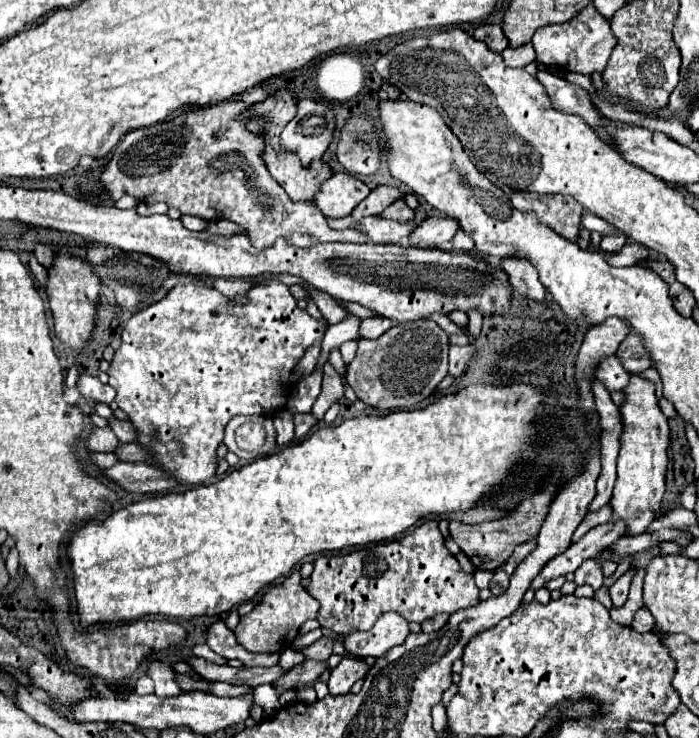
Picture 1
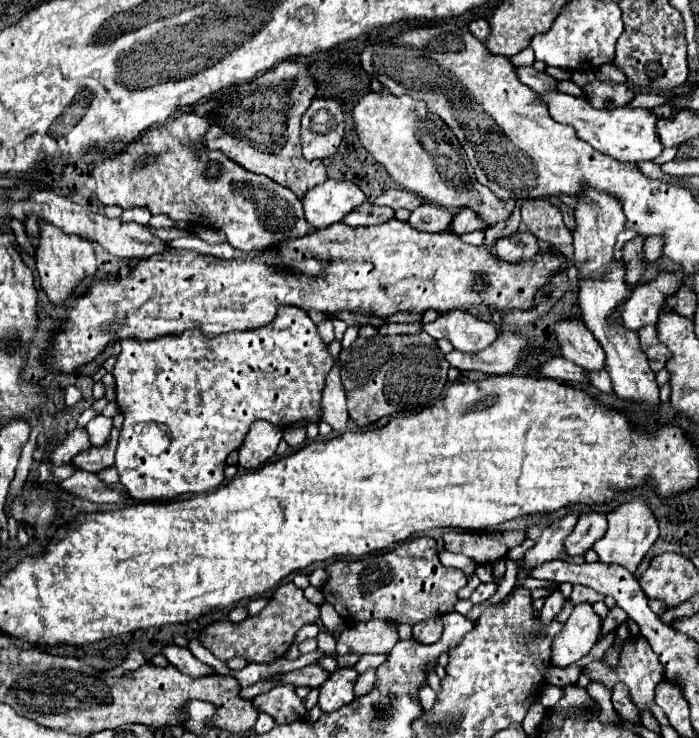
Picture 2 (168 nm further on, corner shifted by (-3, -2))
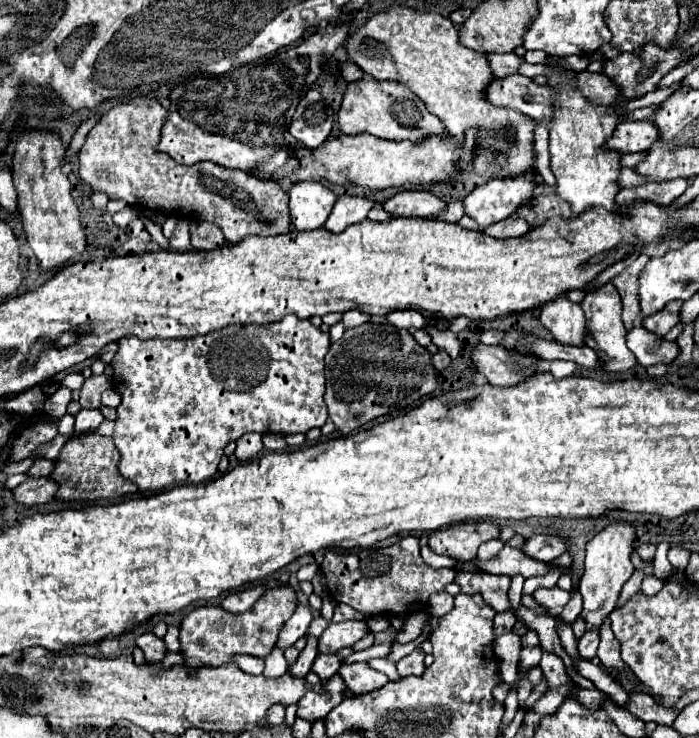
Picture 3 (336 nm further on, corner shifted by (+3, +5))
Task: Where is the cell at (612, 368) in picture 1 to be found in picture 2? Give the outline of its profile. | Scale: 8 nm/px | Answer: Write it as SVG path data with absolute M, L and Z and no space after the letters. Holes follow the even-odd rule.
M564 320L556 324L556 336L564 358L588 372L604 370L606 354L582 320Z

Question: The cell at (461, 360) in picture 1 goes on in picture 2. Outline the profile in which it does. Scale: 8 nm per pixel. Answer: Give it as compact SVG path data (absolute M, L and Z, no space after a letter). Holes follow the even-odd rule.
M502 334L490 348L480 352L460 352L452 350L446 354L446 360L452 368L458 370L480 370L486 374L510 374L518 364L520 352L526 346L526 340L520 334Z

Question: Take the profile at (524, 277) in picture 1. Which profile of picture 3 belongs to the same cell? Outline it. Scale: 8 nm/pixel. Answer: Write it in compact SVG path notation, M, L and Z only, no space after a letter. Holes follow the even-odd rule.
M508 217L498 223L488 225L484 229L484 233L490 237L496 237L496 239L508 239L508 237L522 237L528 233L528 229L530 229L530 225L526 225L526 221L522 221L520 217Z

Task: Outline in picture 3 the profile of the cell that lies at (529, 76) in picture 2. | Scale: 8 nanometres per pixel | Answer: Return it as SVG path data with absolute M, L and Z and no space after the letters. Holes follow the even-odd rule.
M486 53L486 59L488 59L488 65L490 65L490 71L496 77L506 77L506 75L516 73L518 67L520 67L520 63L522 63L522 57L518 57L514 53L508 53L508 55Z

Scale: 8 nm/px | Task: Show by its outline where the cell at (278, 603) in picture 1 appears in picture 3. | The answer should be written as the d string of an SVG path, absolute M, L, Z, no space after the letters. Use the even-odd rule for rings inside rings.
M274 587L268 589L252 607L252 611L234 615L224 611L220 605L198 607L188 613L180 623L180 653L184 655L184 667L192 675L200 667L220 667L230 663L234 655L254 655L268 657L276 645L282 625L292 617L298 605L296 593L292 587Z

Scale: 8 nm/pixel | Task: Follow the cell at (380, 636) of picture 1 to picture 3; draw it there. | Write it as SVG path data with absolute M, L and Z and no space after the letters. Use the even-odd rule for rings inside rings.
M366 621L330 623L328 629L318 639L318 653L336 653L342 647L352 647L366 633L368 633Z

